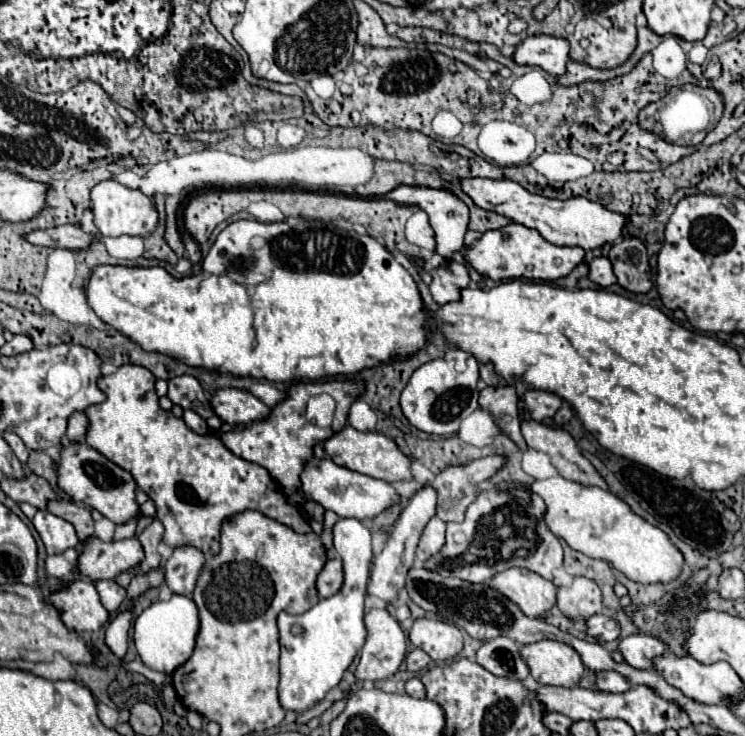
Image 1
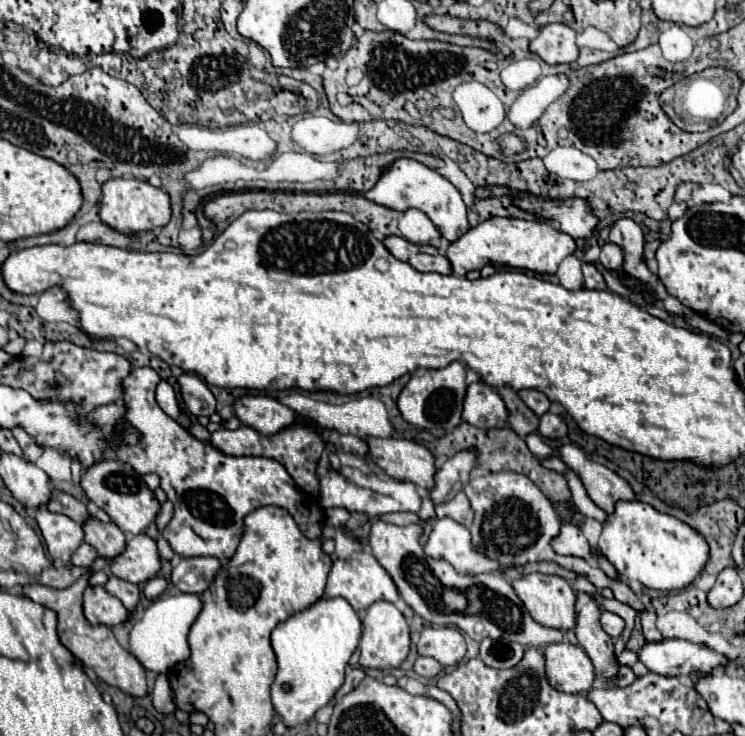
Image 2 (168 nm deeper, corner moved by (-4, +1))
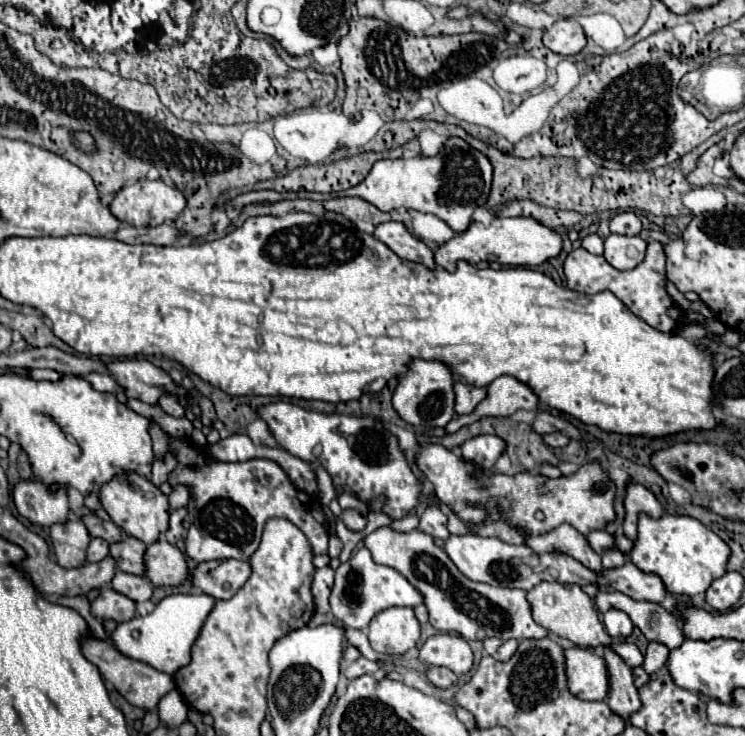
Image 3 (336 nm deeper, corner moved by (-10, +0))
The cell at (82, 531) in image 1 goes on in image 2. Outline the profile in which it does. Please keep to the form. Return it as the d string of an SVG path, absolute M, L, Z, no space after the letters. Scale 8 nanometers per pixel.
M91 518L83 524L83 532L85 532L85 542L97 548L99 556L109 562L119 554L123 554L125 550L125 534L113 522L103 524L101 520Z

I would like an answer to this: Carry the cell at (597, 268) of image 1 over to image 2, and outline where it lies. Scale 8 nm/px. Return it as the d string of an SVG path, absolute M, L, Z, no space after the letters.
M613 242L603 244L599 262L601 262L607 270L617 272L617 270L623 266L623 250L621 250L621 246L617 246L617 244L613 244Z

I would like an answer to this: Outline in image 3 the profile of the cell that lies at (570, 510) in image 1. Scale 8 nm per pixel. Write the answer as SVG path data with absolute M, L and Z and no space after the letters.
M639 513L637 539L633 541L627 557L643 573L659 575L671 595L695 597L699 593L705 593L707 587L725 573L729 547L709 527L693 517L667 513L659 519L653 519L647 513Z

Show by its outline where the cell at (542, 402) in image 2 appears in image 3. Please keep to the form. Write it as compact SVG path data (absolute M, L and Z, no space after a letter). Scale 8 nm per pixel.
M509 375L495 379L495 383L491 383L487 387L487 391L489 391L487 399L483 403L479 403L479 407L471 415L461 415L455 421L451 421L445 427L445 433L455 433L461 427L471 425L475 419L485 417L485 415L509 417L515 411L521 411L521 409L537 411L537 407L539 407L539 397L535 395L535 391Z

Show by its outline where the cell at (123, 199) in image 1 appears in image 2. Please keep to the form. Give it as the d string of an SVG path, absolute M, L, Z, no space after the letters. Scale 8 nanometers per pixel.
M113 178L103 184L103 200L101 200L99 216L107 226L113 226L115 230L121 230L125 234L155 230L155 228L165 226L171 218L169 194L163 192L161 188L151 186L149 182L129 180L129 178Z

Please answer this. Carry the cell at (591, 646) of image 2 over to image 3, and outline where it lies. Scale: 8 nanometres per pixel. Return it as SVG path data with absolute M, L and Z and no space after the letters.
M603 647L603 659L605 659L607 671L609 671L607 703L615 713L619 713L623 719L627 719L627 715L631 715L631 711L637 711L641 707L637 687L633 685L631 669L611 647Z

